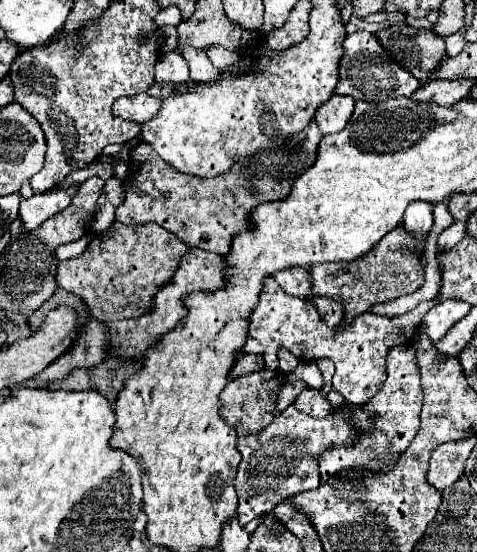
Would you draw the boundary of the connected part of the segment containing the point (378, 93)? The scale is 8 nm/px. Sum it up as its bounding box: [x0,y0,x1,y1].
[336,32,420,102]

